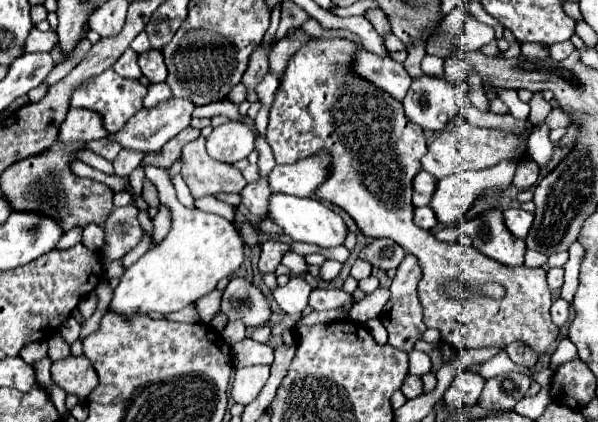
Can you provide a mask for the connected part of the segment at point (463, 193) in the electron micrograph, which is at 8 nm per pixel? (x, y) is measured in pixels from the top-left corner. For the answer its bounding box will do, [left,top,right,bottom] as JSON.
[430,158,520,226]

